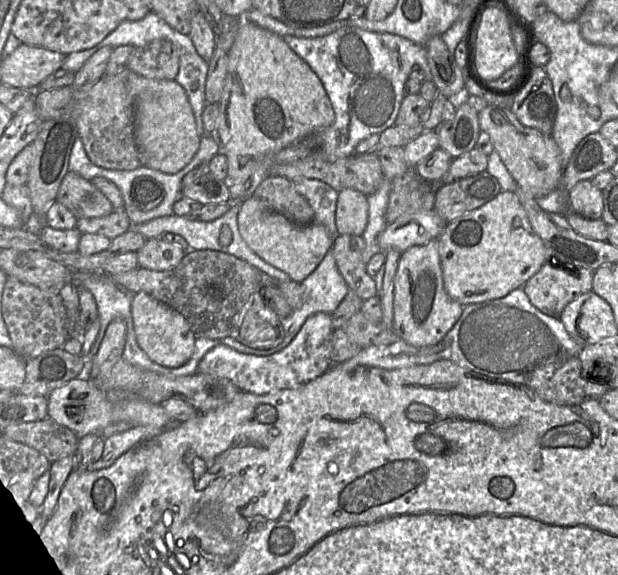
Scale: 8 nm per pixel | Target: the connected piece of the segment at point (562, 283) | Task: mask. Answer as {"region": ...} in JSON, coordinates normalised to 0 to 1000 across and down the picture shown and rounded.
{"region":[[[883,456],[848,494],[846,504],[871,539],[887,550],[905,553],[917,529],[958,504],[960,475],[960,470],[950,466],[922,466]]]}

